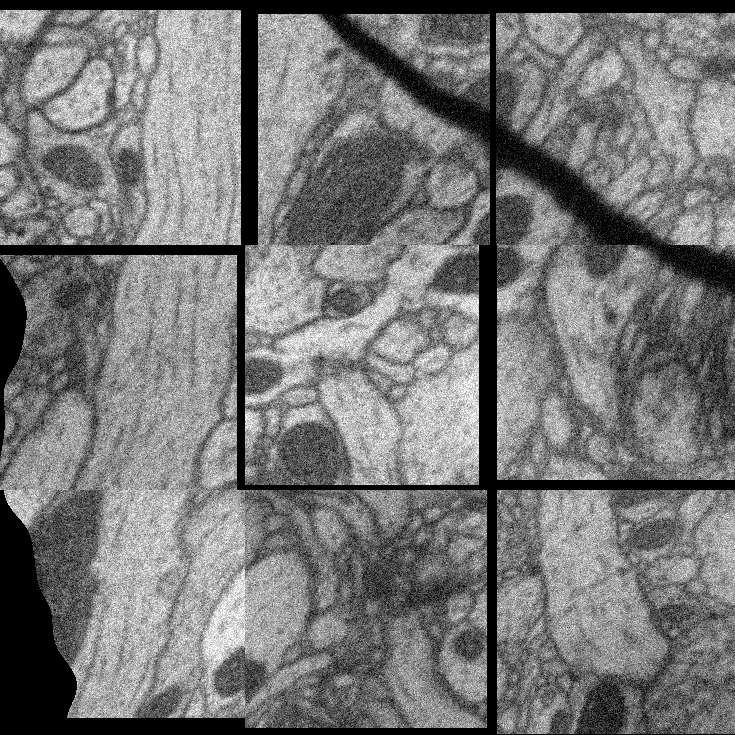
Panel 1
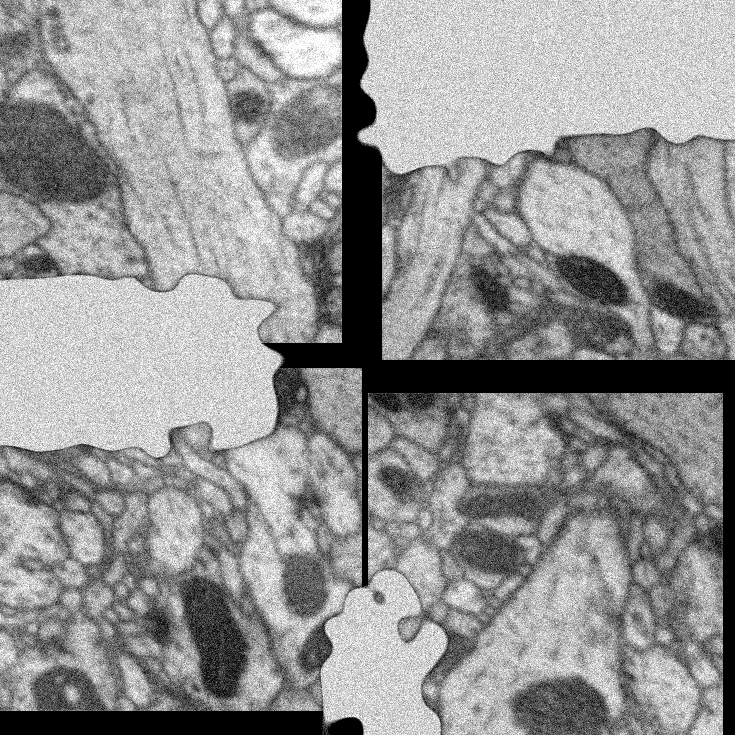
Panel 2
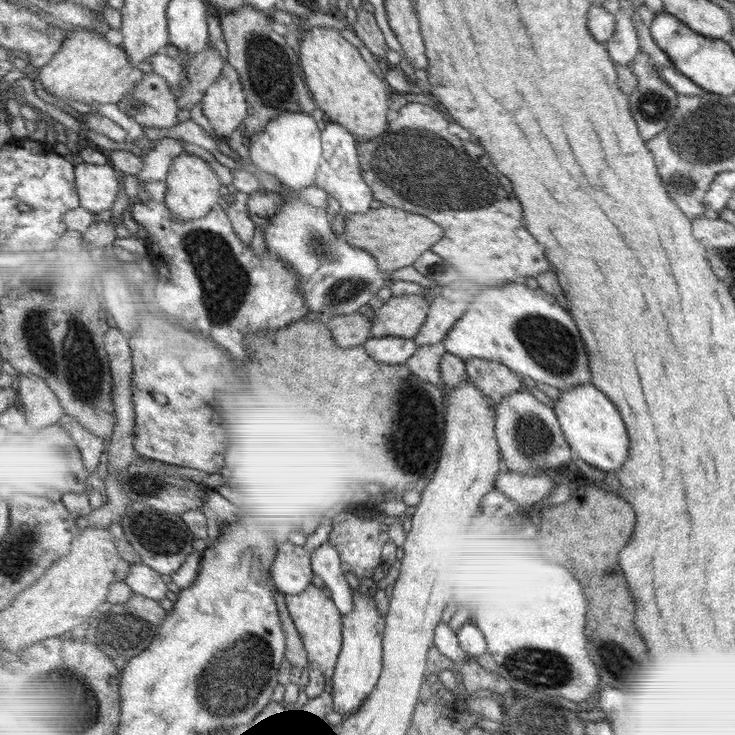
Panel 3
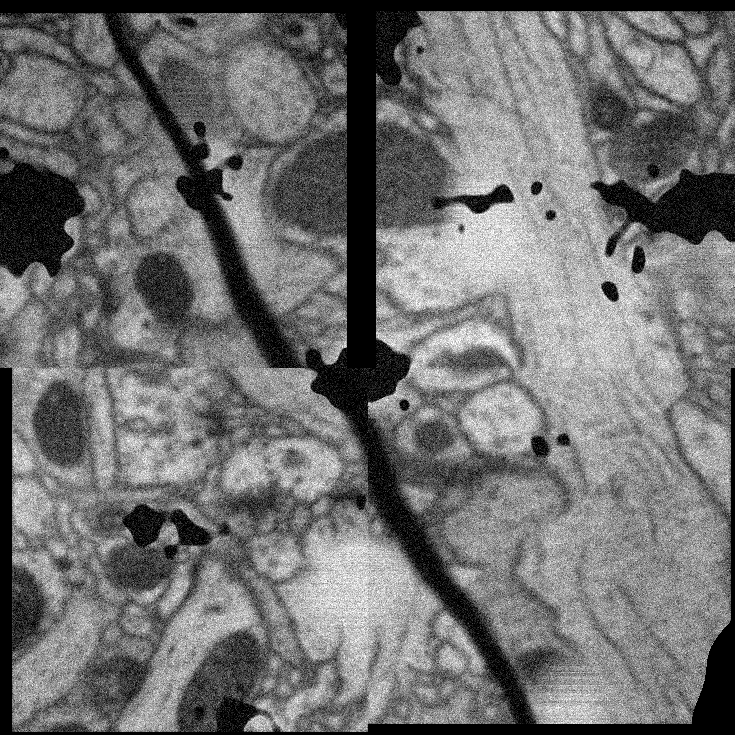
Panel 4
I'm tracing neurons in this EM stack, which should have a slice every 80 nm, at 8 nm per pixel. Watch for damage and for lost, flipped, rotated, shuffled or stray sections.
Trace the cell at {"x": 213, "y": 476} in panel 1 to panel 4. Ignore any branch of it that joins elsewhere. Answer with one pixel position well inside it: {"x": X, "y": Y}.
{"x": 502, "y": 420}

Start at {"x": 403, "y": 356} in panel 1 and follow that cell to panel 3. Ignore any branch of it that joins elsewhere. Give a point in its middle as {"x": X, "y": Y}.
{"x": 400, "y": 316}

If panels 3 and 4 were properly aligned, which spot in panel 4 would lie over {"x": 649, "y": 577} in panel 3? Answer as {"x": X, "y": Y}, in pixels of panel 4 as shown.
{"x": 565, "y": 582}

